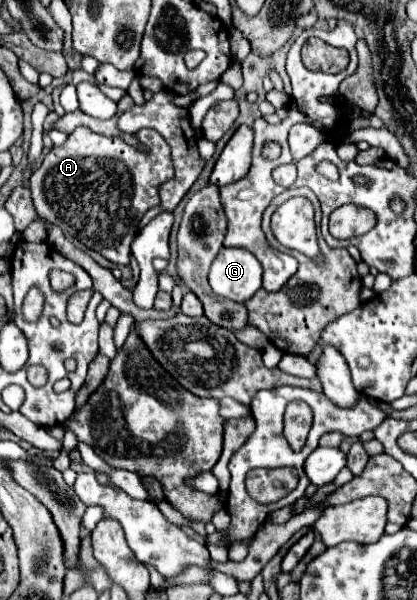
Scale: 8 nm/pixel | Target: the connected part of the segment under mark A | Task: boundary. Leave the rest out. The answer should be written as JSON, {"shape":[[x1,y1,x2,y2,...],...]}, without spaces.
{"shape":[[78,127,72,135,68,135,64,145,54,147,44,157,42,165,28,179,32,201,40,217,58,225,68,237,78,239,82,245,98,251,102,257,106,257,108,261,116,265,130,263,130,243,134,239,140,219,148,209,160,203,160,197,158,197,160,183,170,179,170,175,174,175,170,147,158,131,140,129,138,133,134,133,134,137,140,143,144,143,146,151,130,147,120,137,104,137,104,135,90,131,88,127]]}

